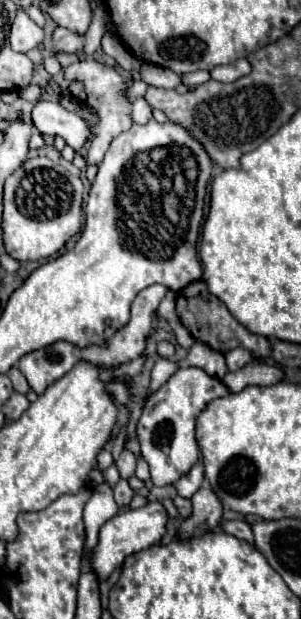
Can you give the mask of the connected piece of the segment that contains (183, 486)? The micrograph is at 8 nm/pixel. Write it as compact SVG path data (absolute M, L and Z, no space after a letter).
M197 463L197 465L193 465L193 469L191 469L189 473L185 473L185 475L177 481L175 487L177 487L177 493L179 493L181 497L191 499L193 493L199 491L201 483L203 483L203 465Z

